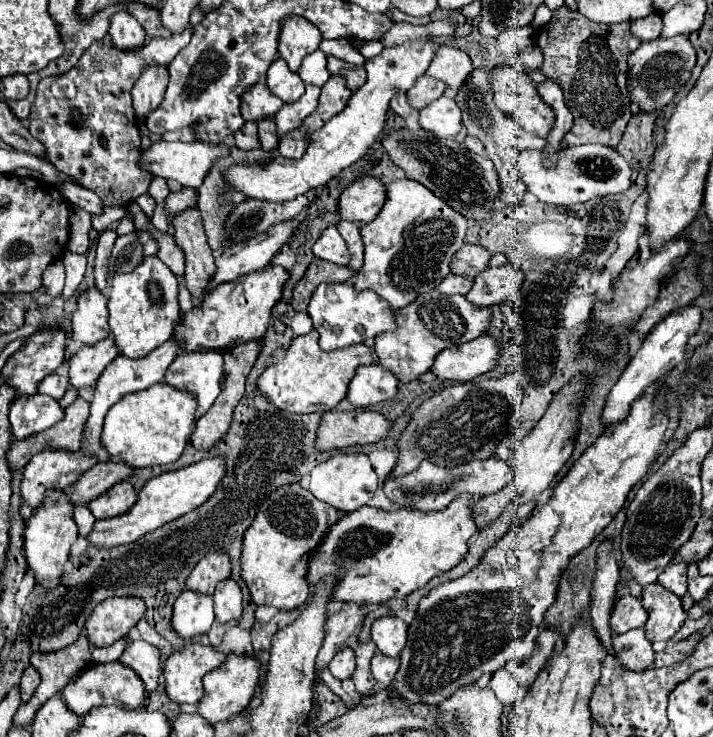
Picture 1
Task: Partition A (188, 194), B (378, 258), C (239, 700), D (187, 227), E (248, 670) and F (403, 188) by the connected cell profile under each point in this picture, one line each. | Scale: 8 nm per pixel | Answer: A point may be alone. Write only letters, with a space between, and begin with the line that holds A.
A
B F
C E
D

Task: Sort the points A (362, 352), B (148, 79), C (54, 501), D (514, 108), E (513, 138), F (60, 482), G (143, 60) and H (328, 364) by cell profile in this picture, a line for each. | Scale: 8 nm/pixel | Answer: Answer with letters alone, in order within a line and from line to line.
A H
B
C
D
E
F
G

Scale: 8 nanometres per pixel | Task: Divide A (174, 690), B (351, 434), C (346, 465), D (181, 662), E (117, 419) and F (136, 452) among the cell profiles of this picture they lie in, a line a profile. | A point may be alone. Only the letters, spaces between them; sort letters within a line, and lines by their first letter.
A D
B
C
E F

